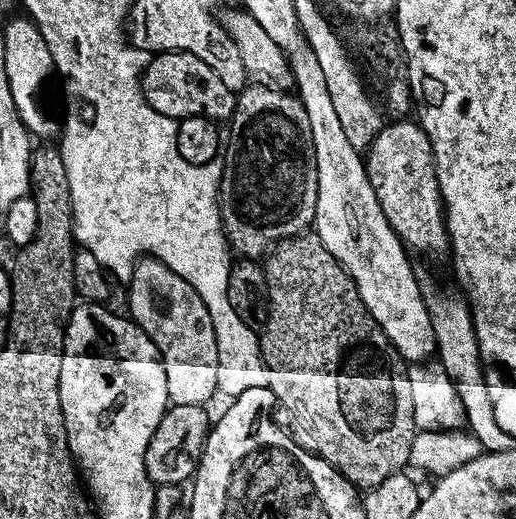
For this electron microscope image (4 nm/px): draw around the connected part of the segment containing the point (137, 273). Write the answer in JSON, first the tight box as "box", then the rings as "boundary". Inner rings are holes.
{"box":[126,258,218,406],"boundary":[[[142,258],[135,263],[134,269],[130,272],[128,281],[130,289],[126,292],[126,300],[130,303],[130,312],[128,311],[129,319],[133,320],[144,334],[148,334],[148,338],[158,348],[158,354],[162,358],[164,366],[164,374],[166,375],[166,399],[170,404],[179,404],[180,406],[196,406],[197,404],[206,406],[209,405],[209,400],[216,396],[218,392],[218,351],[216,350],[216,334],[212,326],[212,318],[208,314],[208,310],[204,306],[204,302],[200,298],[200,294],[196,294],[196,290],[191,286],[187,277],[176,274],[168,265],[153,258]]]}

